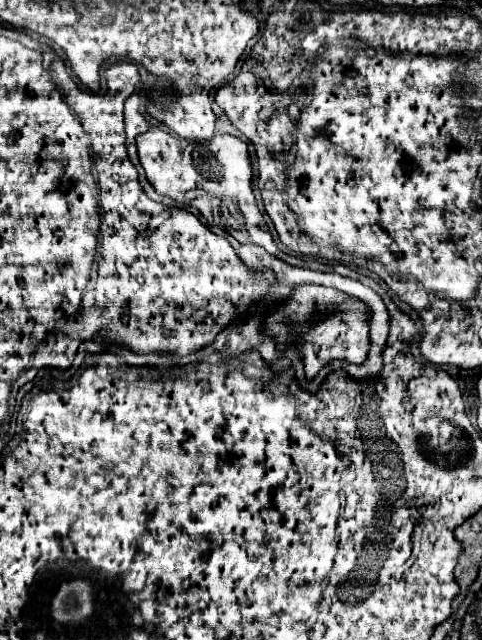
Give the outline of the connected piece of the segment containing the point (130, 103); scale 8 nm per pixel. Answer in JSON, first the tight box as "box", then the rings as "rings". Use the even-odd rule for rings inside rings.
{"box":[125,97,147,159],"rings":[[[127,97],[125,99],[125,129],[127,129],[127,145],[129,145],[129,157],[133,159],[135,149],[135,137],[143,131],[147,131],[147,117],[139,111],[139,97]]]}

